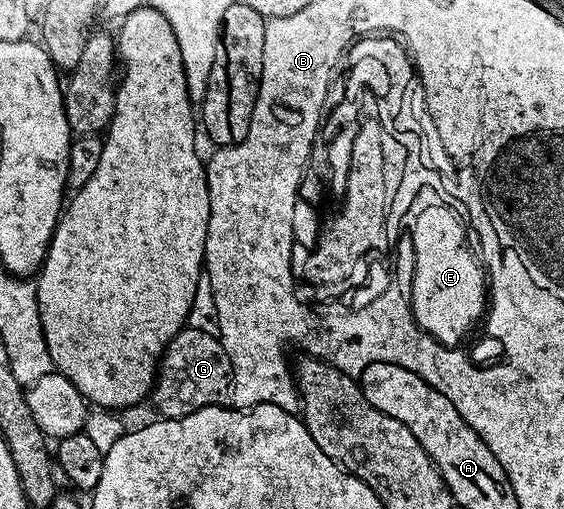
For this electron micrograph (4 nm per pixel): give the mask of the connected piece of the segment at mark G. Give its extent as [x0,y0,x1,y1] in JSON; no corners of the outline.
[151,325,233,417]

